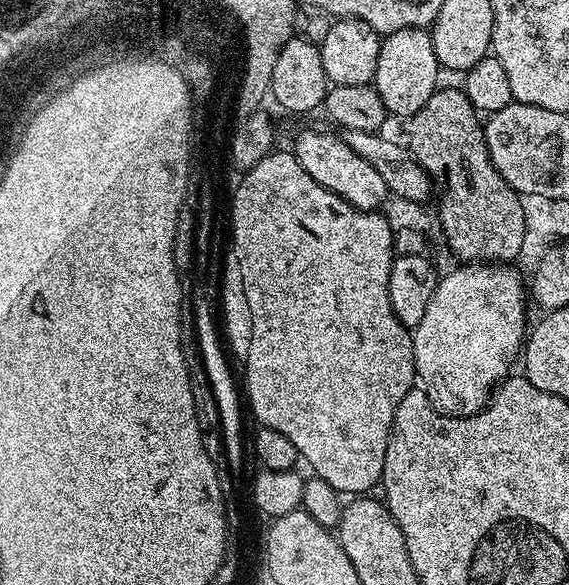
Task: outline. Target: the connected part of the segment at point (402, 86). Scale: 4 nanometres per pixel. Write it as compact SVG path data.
M421 27L400 29L382 39L372 86L380 93L380 101L384 101L391 116L409 117L417 113L439 86L438 71L440 64L436 57L433 34Z

